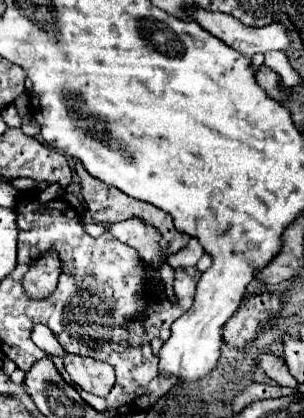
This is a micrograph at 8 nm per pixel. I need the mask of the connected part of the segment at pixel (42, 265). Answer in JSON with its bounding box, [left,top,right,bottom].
[23,251,61,299]

